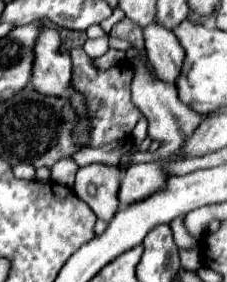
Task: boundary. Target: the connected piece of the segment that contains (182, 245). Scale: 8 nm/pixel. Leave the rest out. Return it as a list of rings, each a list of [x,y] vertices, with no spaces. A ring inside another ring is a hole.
[[[185,215],[177,217],[170,223],[170,227],[172,229],[176,245],[180,249],[191,249],[198,244],[198,241],[189,235],[184,226],[184,218]]]

